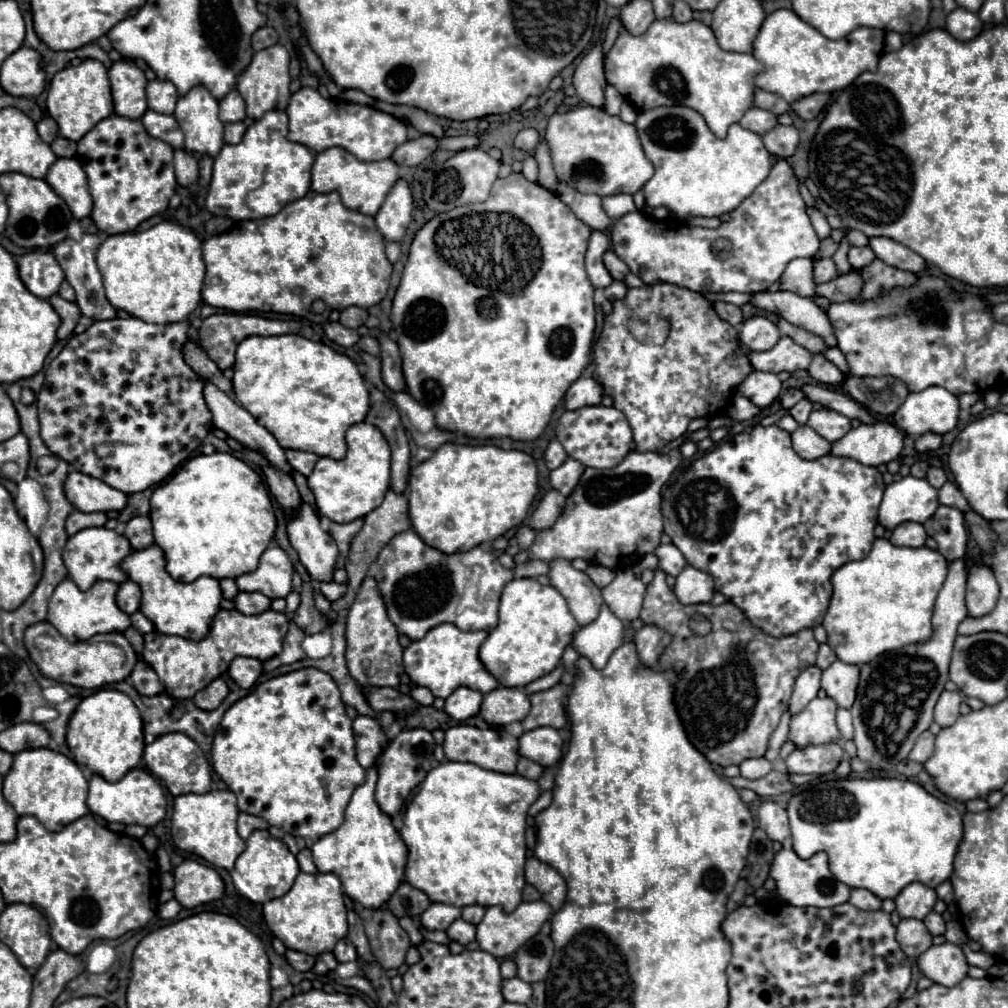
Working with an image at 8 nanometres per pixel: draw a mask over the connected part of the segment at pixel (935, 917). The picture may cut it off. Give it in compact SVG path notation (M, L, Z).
M931 911L923 921L925 921L931 935L943 935L945 933L945 921L943 921L943 917L939 913Z

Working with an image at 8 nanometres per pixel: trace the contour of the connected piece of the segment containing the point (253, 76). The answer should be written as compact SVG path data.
M273 45L269 49L257 51L253 55L253 61L249 67L237 77L237 91L241 91L241 97L247 103L247 117L251 119L261 119L263 113L279 109L285 111L291 91L291 75L289 75L289 53L283 45Z

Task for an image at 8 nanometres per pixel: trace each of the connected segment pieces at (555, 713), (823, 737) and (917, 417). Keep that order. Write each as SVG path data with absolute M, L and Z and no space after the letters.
M559 681L555 687L533 693L531 695L531 711L523 719L525 731L537 729L537 727L555 727L561 729L567 723L567 713L565 713L565 697L569 693L569 685Z
M815 697L799 715L791 717L789 739L797 747L821 745L839 739L839 729L835 725L837 703L831 697Z
M927 387L911 393L909 399L895 411L893 423L909 435L937 433L945 435L957 427L959 399L945 387Z

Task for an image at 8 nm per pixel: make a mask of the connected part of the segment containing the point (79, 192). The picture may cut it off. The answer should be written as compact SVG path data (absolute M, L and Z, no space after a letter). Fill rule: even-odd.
M57 159L53 167L49 167L49 175L45 181L69 203L69 209L75 219L83 219L91 215L93 209L93 197L89 195L87 175L77 163L77 159Z

